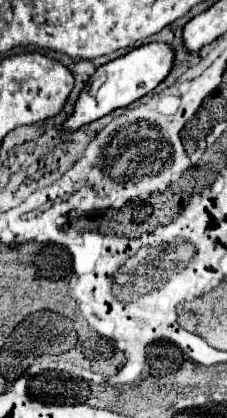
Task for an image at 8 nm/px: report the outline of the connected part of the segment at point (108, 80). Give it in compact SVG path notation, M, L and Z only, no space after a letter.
M153 41L153 43L131 49L127 55L123 55L119 59L113 59L107 65L101 65L97 69L97 73L93 75L93 79L103 79L103 83L99 87L89 85L89 87L83 89L83 93L81 93L77 105L75 105L73 115L65 123L65 131L71 133L71 131L83 127L85 123L101 119L103 115L107 115L107 113L111 113L119 107L127 107L129 103L147 95L169 75L171 67L173 67L173 59L175 59L175 51L173 51L171 45Z

